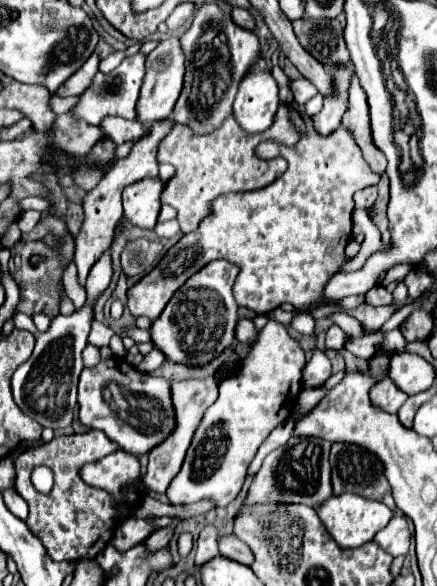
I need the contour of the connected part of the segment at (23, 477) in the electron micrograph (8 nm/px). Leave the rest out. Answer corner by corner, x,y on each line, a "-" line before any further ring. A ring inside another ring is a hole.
88,430
86,434
72,434
72,436
58,436
48,444
42,444
38,448
26,450
16,456
16,492
28,502
30,516
26,520
28,528
42,540
44,548
48,550
48,556
56,562
60,560
90,560
96,558
96,554
110,542
110,536
114,532
116,520
120,518
120,512
114,508
112,496
100,488
90,488
82,482
78,476
78,470
92,460
98,460
106,454
118,452
120,446
112,442
104,432
100,430
-
36,466
48,466
54,472
54,488
52,492
40,494
34,490
30,482
30,472

